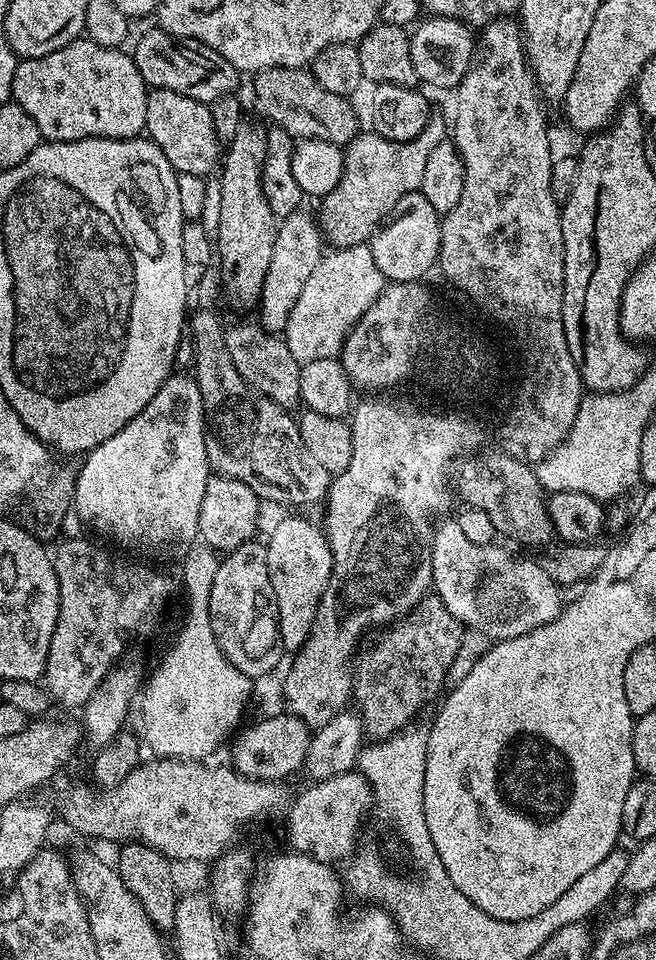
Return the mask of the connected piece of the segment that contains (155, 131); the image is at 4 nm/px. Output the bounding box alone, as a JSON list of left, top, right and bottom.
[144,89,222,177]

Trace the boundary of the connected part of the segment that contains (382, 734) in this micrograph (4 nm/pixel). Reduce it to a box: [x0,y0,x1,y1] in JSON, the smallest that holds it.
[354,594,462,742]

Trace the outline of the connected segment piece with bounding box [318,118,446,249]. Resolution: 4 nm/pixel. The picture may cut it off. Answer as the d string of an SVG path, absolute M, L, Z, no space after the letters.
M439 118L429 120L418 138L406 142L394 142L371 130L360 130L344 148L344 169L338 186L319 201L318 223L323 239L327 243L329 240L333 249L368 244L395 204L406 194L420 191L426 162L430 162L430 154L445 140L446 124Z

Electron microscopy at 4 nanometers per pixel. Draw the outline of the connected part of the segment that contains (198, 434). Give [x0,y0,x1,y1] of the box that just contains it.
[71,374,210,561]

